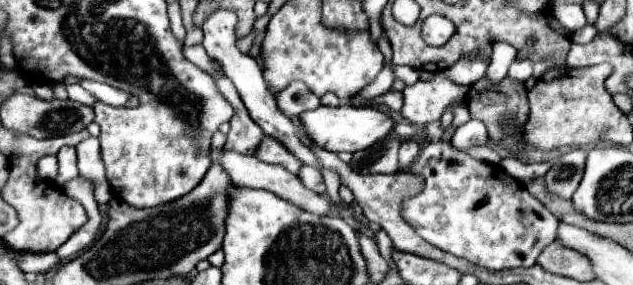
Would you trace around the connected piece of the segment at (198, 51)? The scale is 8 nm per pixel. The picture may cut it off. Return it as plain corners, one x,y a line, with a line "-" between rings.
202,44
191,47
183,46
183,54
185,54
185,58
189,61
197,64
201,70
207,70
209,74
215,74
215,60
207,56
207,52

